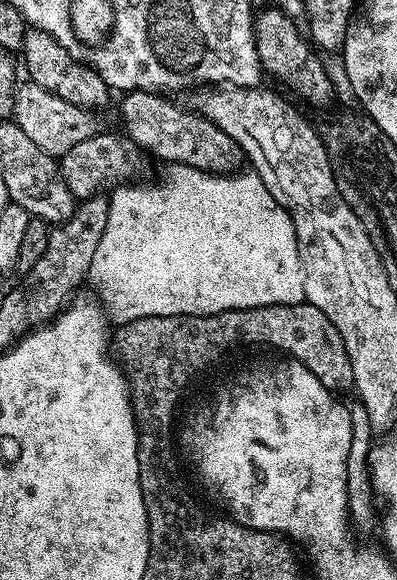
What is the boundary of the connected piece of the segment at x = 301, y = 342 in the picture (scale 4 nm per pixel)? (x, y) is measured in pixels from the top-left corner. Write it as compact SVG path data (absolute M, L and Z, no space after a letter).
M308 303L300 305L264 305L258 309L232 309L226 313L214 313L211 317L200 318L199 324L209 328L215 335L218 342L226 341L229 345L270 345L273 349L278 349L278 354L286 358L297 361L323 387L327 387L334 395L345 395L354 388L353 372L351 371L351 359L347 355L347 347L343 347L343 339L319 311L319 307Z

